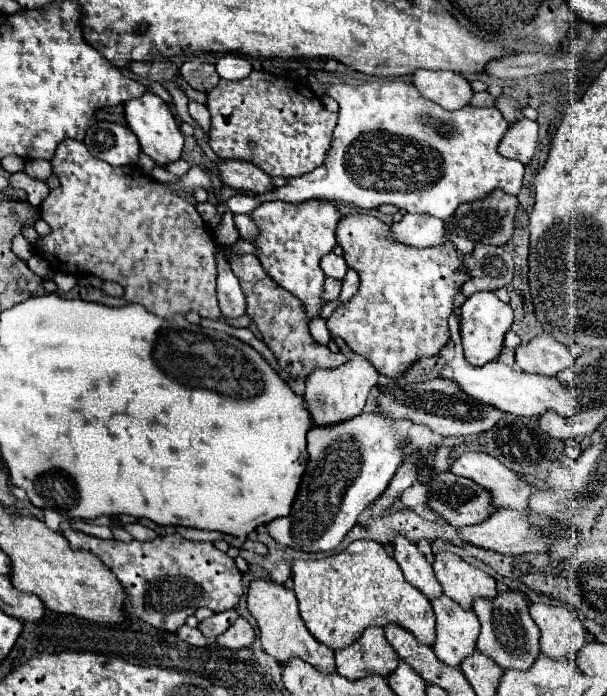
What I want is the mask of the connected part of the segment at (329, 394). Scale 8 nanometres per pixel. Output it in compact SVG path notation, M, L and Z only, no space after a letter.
M343 349L343 351L349 357L349 361L345 365L341 365L339 369L317 369L305 381L305 385L307 385L305 401L311 411L313 421L319 427L337 425L337 423L343 423L345 419L353 419L353 417L361 415L365 409L365 401L369 397L369 391L379 381L379 373L365 357L359 357L349 349Z

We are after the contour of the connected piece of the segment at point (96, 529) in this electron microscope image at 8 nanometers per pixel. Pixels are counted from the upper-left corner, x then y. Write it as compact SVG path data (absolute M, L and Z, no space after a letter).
M73 521L73 529L83 531L87 535L93 535L93 537L99 537L99 539L113 539L111 527L101 527L101 525L89 525L89 523L83 523L83 521Z

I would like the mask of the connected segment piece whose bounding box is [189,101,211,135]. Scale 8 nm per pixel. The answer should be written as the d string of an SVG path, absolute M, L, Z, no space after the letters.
M191 101L189 103L189 115L197 121L197 125L205 131L205 135L209 135L209 123L211 123L211 115L209 115L209 109L205 107L205 105L201 105L201 103L195 103L195 101Z

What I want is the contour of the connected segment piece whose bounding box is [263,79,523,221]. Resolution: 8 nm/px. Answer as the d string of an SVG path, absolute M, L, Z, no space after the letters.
M367 81L367 83L361 83L357 87L351 87L351 85L343 85L343 83L337 83L337 85L325 85L325 93L329 97L333 97L337 103L339 103L339 123L335 127L335 133L333 133L333 145L325 157L325 163L321 167L317 167L315 171L311 171L309 175L301 175L301 177L293 177L293 179L287 179L287 183L275 191L271 191L269 195L263 195L265 201L273 201L273 199L281 199L281 201L289 201L289 203L303 203L303 201L309 201L309 199L321 199L321 201L335 201L335 203L353 203L357 207L363 207L363 209L373 209L373 207L379 207L383 203L389 203L389 205L397 205L399 209L405 209L407 213L427 213L427 215L433 215L437 219L449 219L449 215L453 215L453 211L461 205L461 203L469 203L473 199L481 199L485 197L489 191L493 189L505 189L507 195L517 195L521 191L521 181L523 181L523 165L519 161L509 161L505 157L501 157L497 153L497 145L501 141L501 137L505 135L509 123L503 119L501 111L491 107L491 109L485 109L485 107L473 107L473 105L467 105L463 109L457 109L457 111L445 111L443 107L439 107L437 103L425 99L417 87L413 83L405 83L405 81Z

